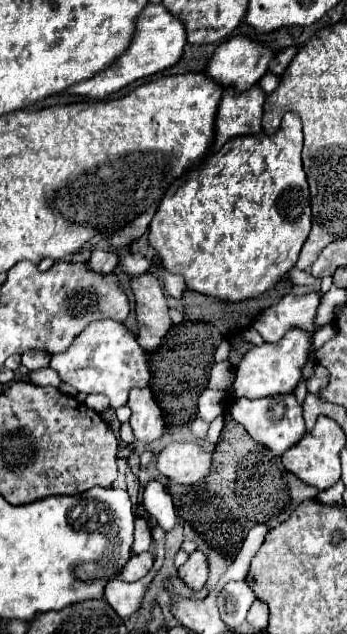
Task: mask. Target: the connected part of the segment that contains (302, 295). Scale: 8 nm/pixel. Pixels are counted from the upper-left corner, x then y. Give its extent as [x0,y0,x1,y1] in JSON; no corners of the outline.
[253,286,319,342]

